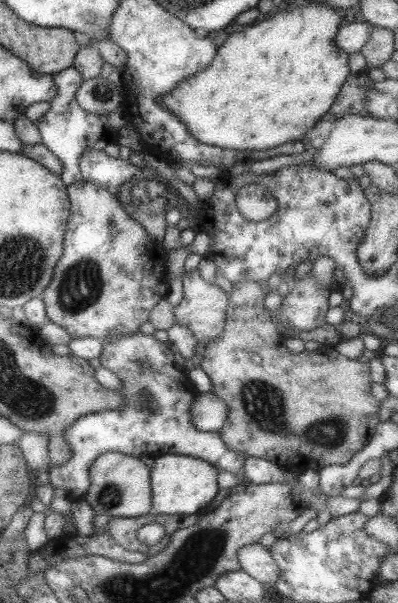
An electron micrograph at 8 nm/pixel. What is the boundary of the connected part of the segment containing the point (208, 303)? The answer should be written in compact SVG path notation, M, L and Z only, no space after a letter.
M197 268L185 271L182 278L182 298L173 307L174 322L187 326L193 332L197 345L204 346L223 332L228 304L228 294L215 283L209 284L201 279Z

